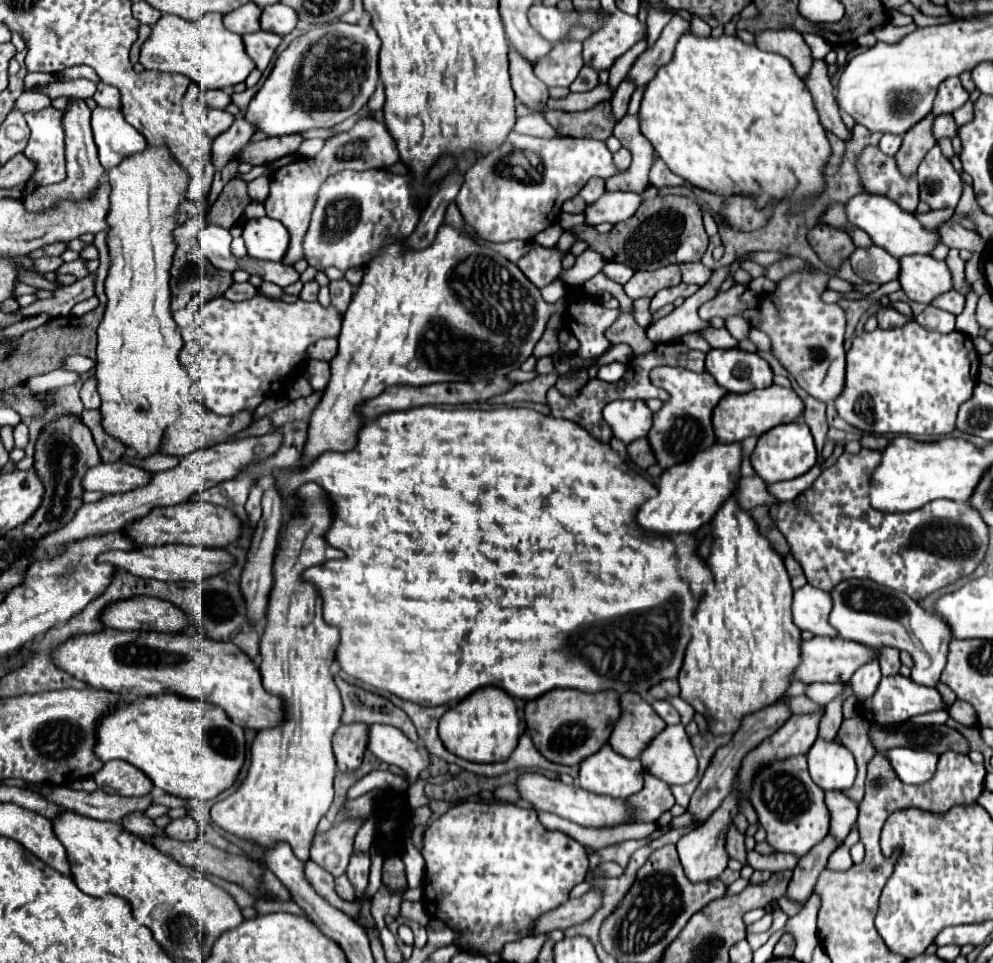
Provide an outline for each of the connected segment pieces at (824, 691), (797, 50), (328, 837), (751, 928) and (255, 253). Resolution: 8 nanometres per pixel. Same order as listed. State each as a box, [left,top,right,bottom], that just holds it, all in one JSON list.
[[806,683,846,705],[756,29,814,79],[310,821,360,877],[746,909,772,935],[242,217,288,261]]

